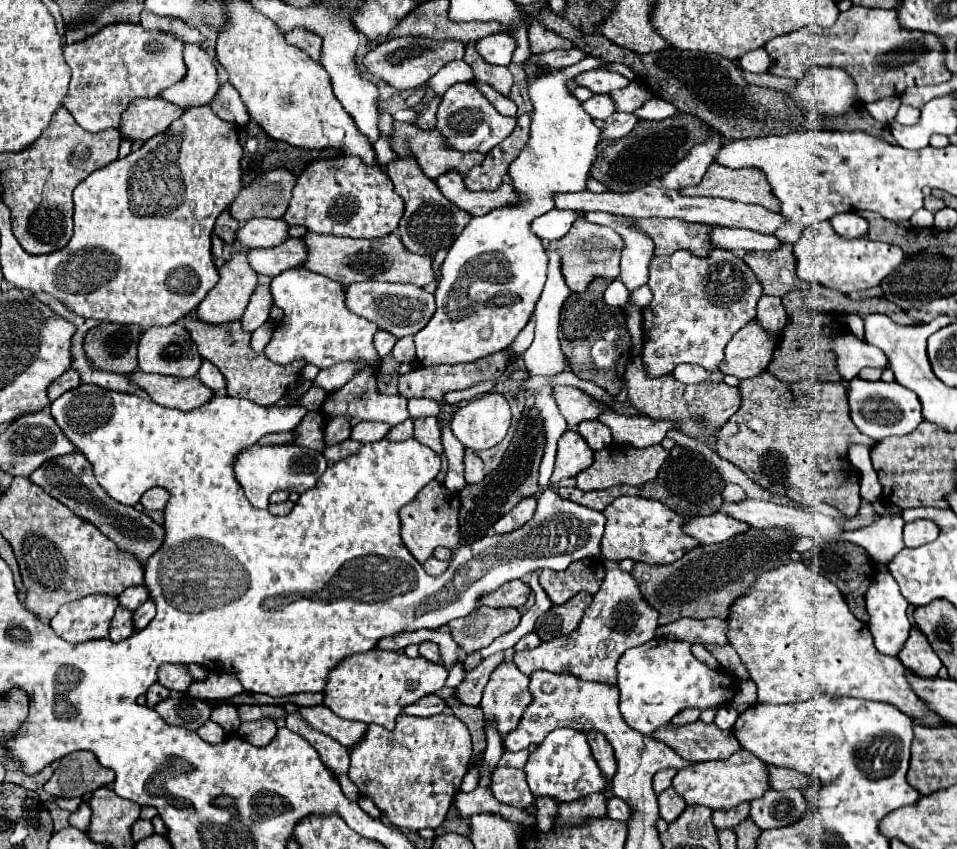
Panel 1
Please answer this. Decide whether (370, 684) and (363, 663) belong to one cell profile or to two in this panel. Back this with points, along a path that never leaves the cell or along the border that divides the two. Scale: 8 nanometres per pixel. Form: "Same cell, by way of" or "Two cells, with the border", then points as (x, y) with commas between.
Same cell, by way of (370, 669)

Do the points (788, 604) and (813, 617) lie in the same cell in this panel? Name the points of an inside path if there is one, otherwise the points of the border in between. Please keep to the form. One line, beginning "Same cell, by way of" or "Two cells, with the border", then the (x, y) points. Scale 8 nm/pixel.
Same cell, by way of (800, 615)

